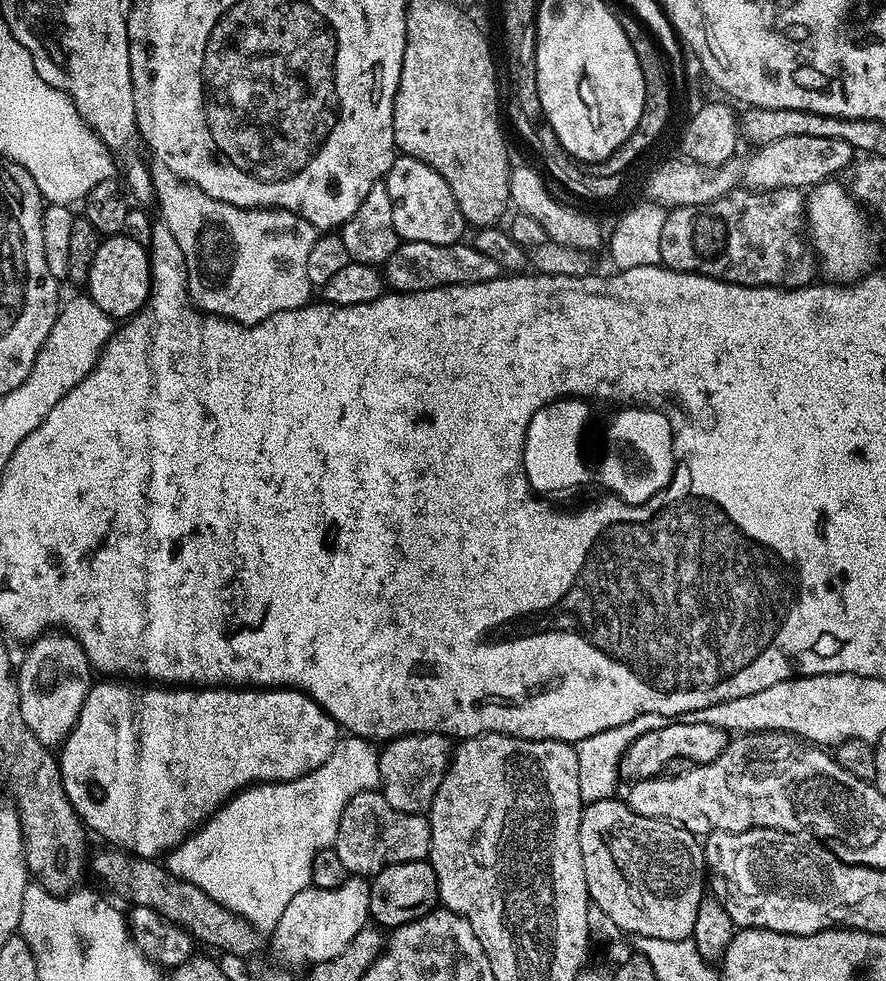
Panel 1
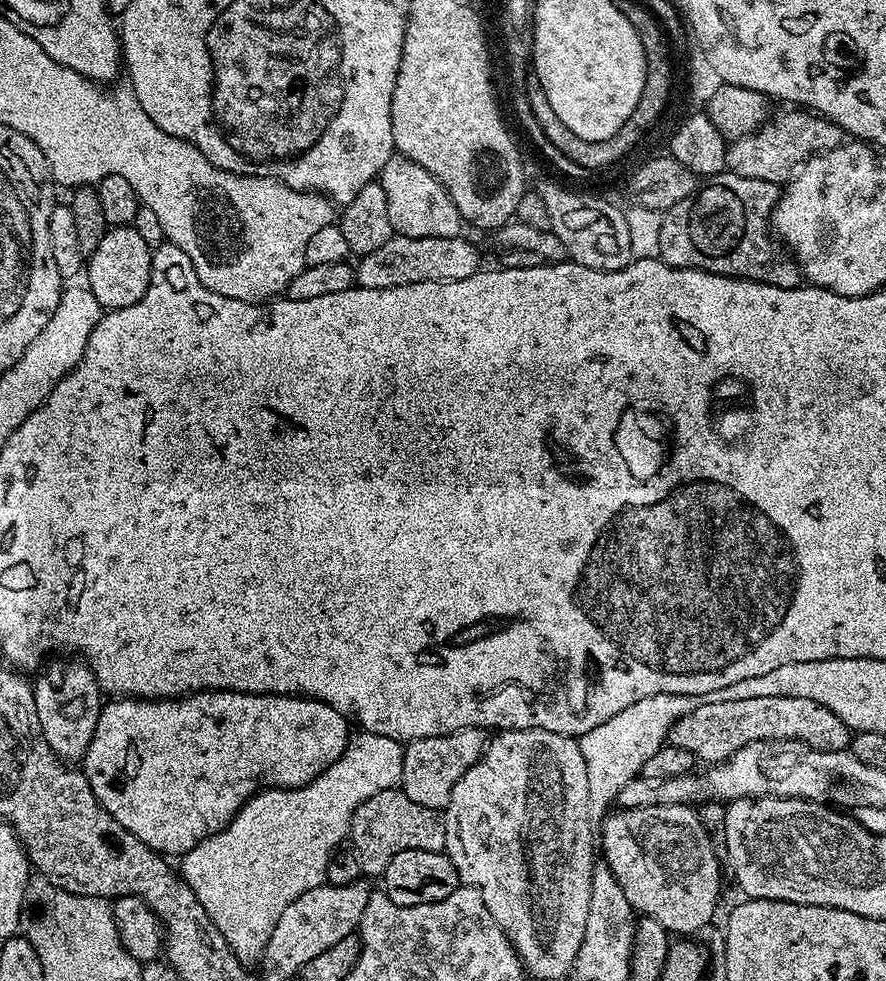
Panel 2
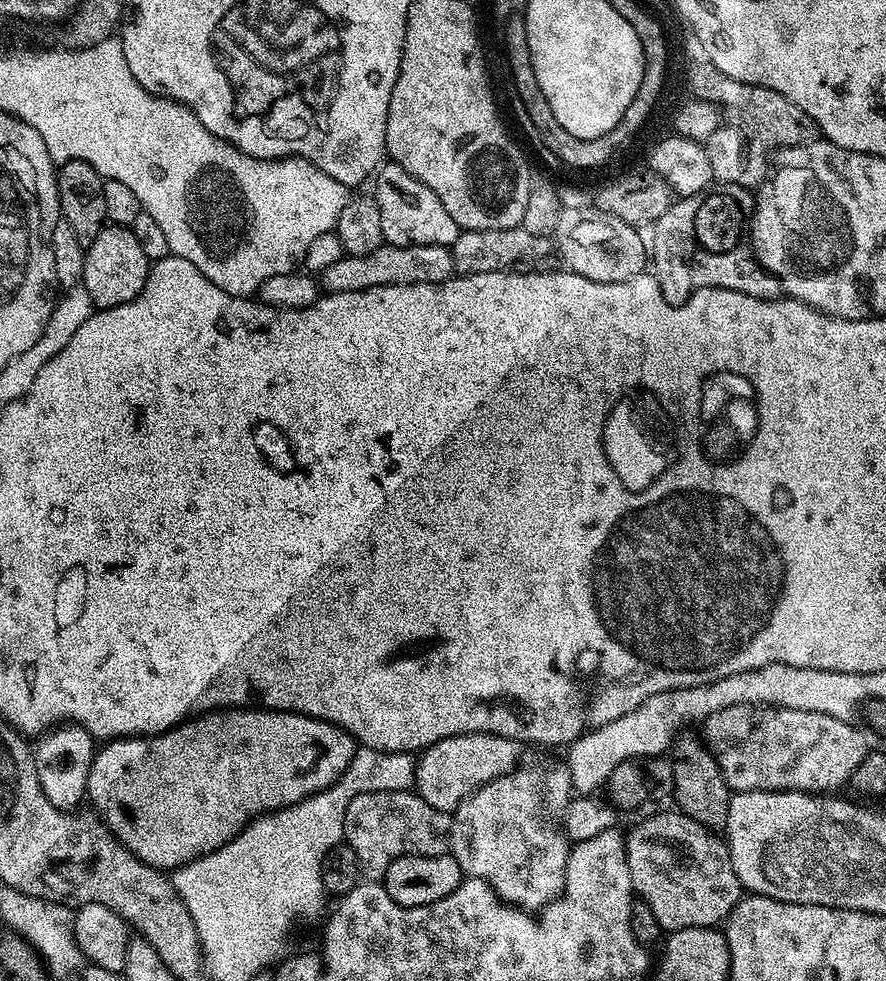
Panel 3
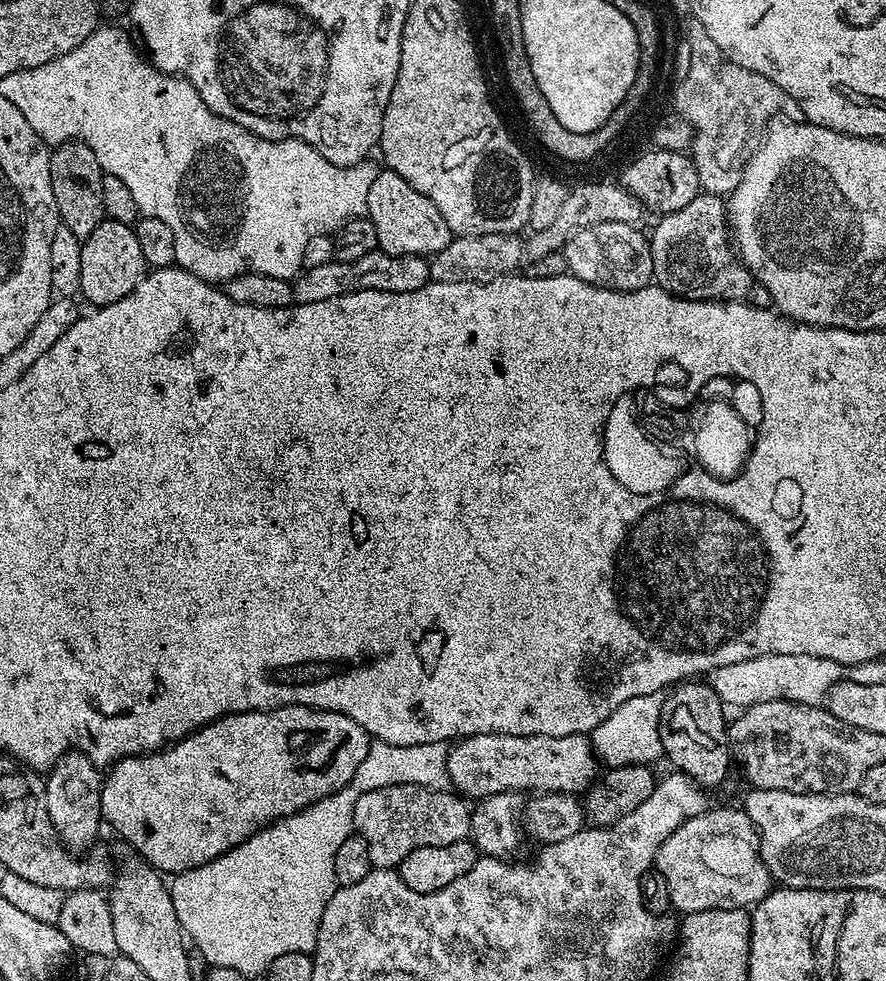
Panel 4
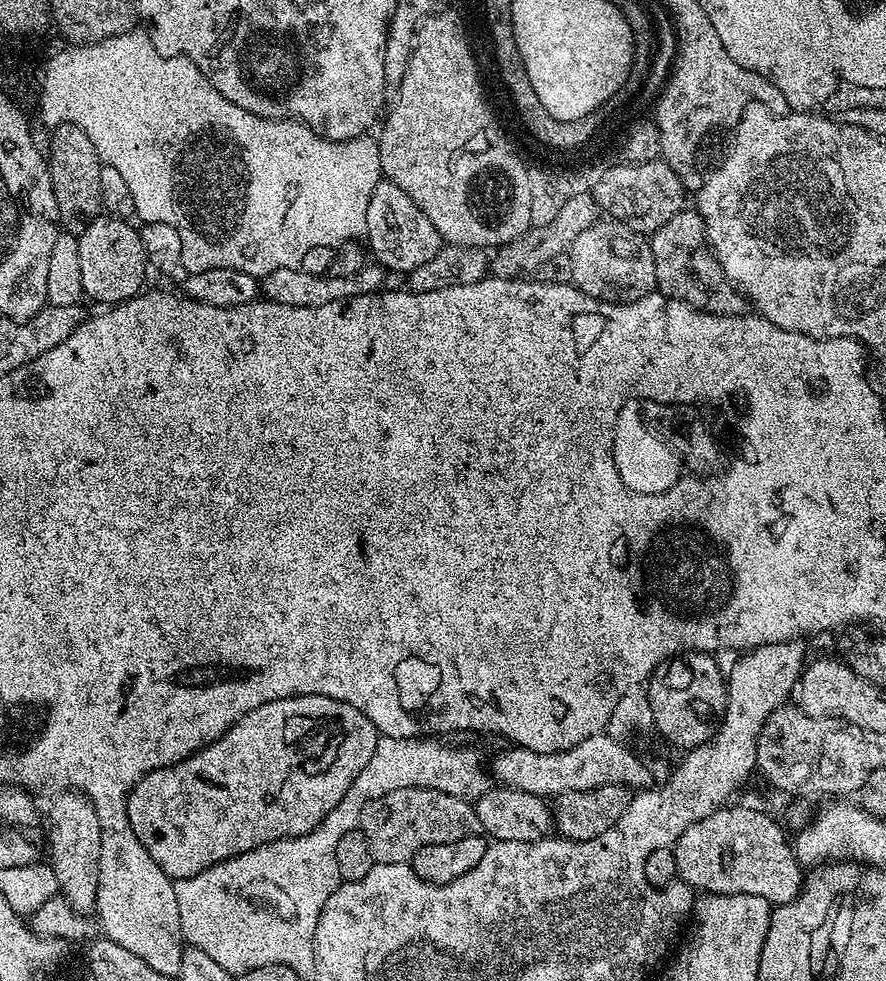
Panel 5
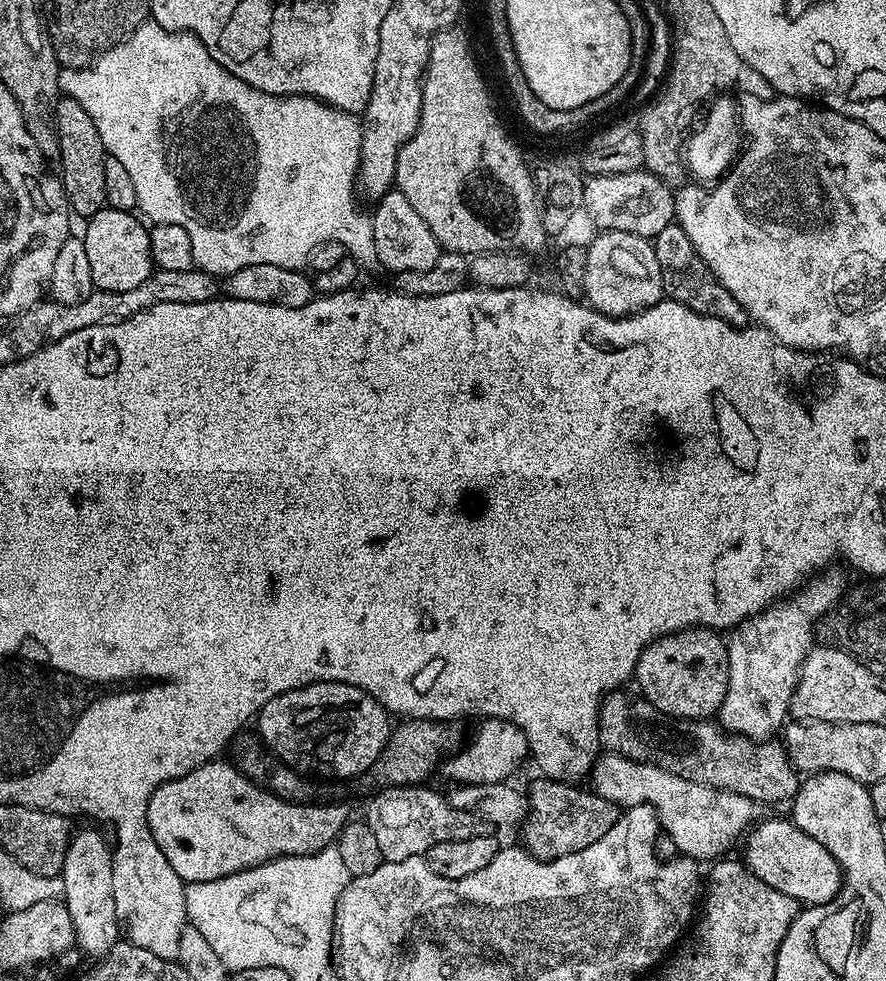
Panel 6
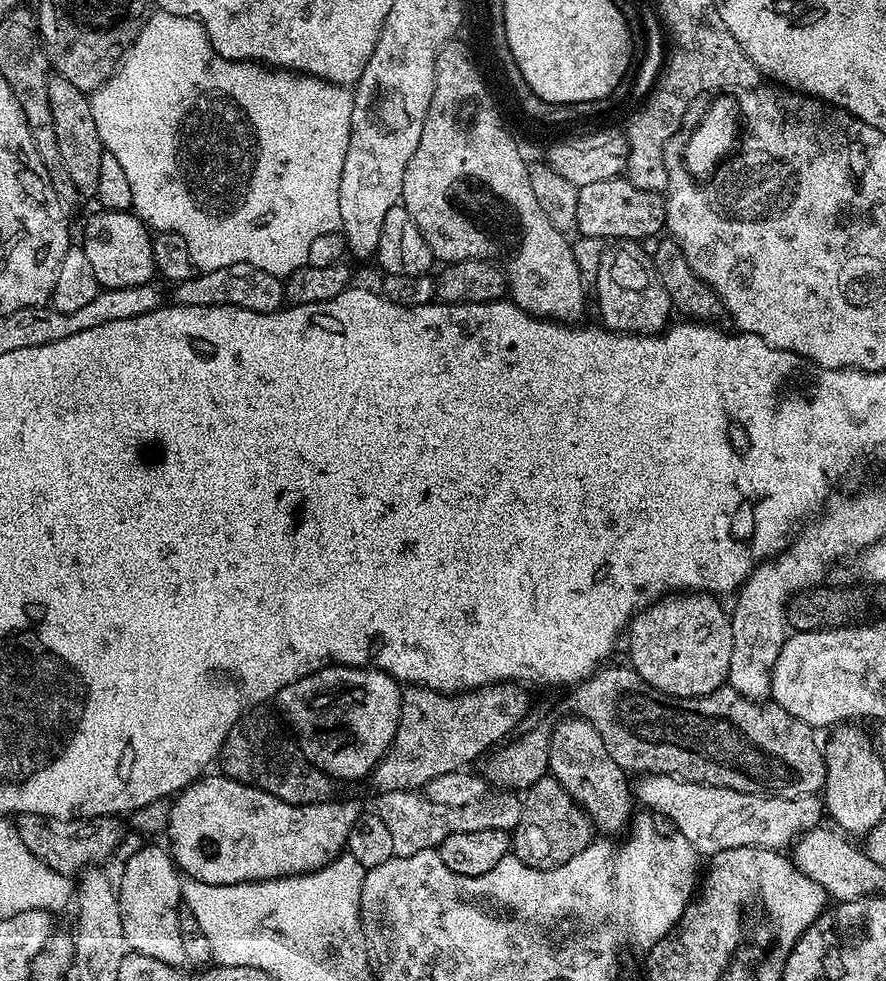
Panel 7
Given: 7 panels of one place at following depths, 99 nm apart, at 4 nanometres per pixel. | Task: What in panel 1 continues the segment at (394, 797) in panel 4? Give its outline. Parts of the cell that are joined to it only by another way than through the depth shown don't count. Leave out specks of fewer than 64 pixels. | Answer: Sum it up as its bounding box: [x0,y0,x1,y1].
[334,791,431,877]

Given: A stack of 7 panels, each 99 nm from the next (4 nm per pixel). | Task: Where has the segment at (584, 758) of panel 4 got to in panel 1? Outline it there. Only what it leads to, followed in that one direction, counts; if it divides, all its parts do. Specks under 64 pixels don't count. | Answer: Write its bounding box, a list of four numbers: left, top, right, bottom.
[379,733,450,813]

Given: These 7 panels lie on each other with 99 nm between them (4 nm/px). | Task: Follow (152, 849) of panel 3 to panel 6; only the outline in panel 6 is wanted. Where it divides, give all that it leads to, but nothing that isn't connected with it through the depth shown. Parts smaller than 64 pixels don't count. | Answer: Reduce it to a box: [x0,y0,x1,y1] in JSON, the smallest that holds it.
[148,682,390,885]

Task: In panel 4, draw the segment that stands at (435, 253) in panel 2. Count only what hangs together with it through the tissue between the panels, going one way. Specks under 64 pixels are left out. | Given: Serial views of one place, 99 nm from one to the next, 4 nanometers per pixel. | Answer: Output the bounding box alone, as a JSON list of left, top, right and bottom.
[292,250,429,304]

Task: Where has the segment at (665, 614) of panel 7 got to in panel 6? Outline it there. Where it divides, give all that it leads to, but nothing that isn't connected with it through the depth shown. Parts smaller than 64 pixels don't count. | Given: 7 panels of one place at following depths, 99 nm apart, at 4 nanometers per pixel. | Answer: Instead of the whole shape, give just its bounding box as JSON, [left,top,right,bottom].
[634,626,729,721]

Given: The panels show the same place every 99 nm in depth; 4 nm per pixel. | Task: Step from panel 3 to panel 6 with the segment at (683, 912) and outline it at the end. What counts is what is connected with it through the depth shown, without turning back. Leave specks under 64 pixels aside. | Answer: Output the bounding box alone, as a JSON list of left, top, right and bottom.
[742,819,840,905]

